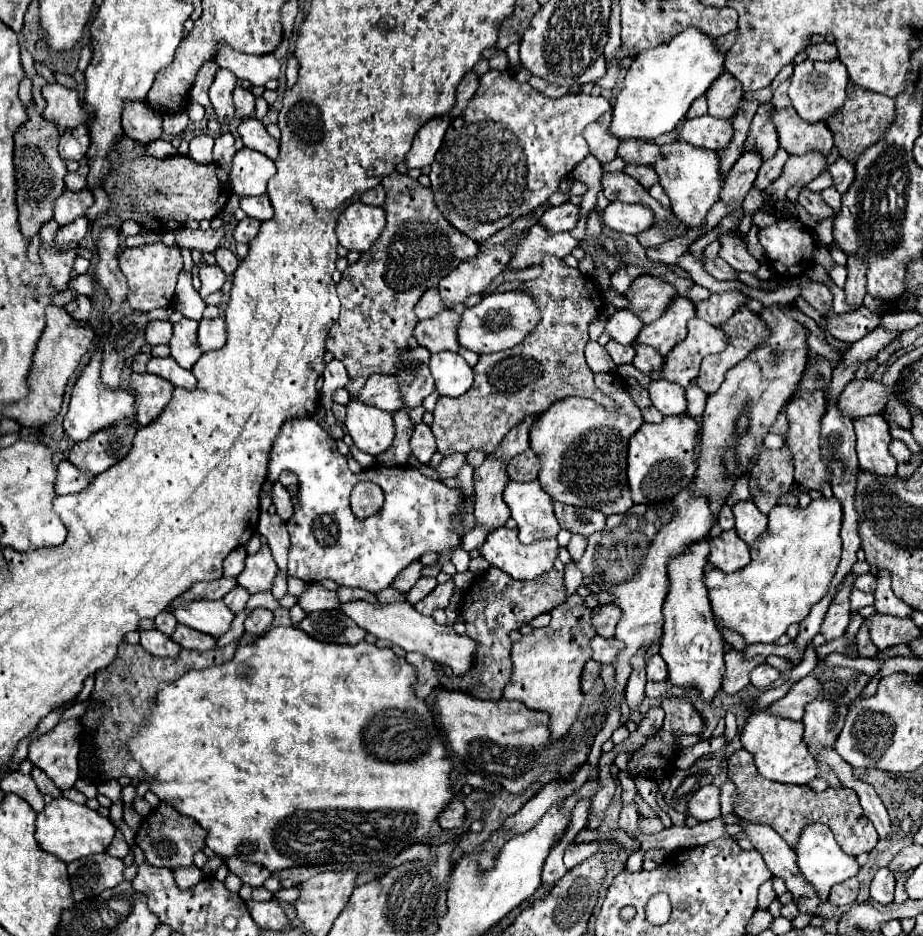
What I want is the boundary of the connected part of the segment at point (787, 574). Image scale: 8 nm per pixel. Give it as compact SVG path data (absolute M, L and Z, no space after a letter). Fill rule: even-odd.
M823 497L811 501L809 507L787 507L777 505L769 511L767 531L757 539L751 547L751 563L735 573L727 574L719 569L705 573L703 583L709 591L709 601L713 607L713 615L723 629L739 633L747 645L751 643L775 643L791 623L799 623L809 615L813 603L823 599L827 593L827 585L835 575L835 569L841 559L841 505L833 497L825 501Z

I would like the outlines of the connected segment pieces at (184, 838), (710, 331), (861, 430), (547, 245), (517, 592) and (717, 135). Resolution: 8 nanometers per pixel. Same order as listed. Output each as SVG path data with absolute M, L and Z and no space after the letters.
M161 803L143 819L141 829L135 835L135 845L145 853L145 861L149 865L177 869L193 865L193 855L205 847L205 835L207 831L191 817L183 817L169 803Z
M691 319L687 337L677 343L665 357L665 369L661 379L677 383L684 388L697 383L701 359L723 351L727 347L727 333L719 327L707 325L703 319Z
M869 415L853 421L857 433L857 457L863 471L875 475L893 475L897 461L889 453L889 425L881 415Z
M535 225L529 229L529 235L523 239L523 243L519 243L519 251L515 253L515 259L511 261L511 267L507 267L505 273L519 271L519 269L539 263L543 253L565 257L571 253L573 247L579 247L579 241L571 237L571 233L567 231L549 233L541 225Z
M489 567L481 577L477 577L469 589L463 591L461 615L465 619L467 635L477 643L475 651L475 667L467 675L447 677L443 671L437 671L437 679L445 689L463 691L477 699L499 701L501 691L511 677L511 639L509 633L519 629L523 623L529 623L533 617L555 609L559 603L567 599L563 573L551 571L543 575L543 579L535 581L517 581L511 579L505 571L497 567Z
M703 115L703 117L689 119L683 125L683 129L681 129L677 139L679 141L687 141L687 143L697 145L697 147L721 151L733 139L733 125L727 119Z

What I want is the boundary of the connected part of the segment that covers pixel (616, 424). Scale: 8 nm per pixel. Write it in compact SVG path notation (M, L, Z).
M597 373L595 383L617 403L615 411L591 399L563 399L533 421L529 445L541 461L539 483L555 501L599 509L605 515L625 513L633 505L625 469L627 445L629 437L643 425L643 413L627 393L625 379L619 373Z

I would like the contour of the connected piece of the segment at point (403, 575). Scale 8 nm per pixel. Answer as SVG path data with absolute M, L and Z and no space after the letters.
M419 561L411 563L411 567L405 567L405 571L401 571L401 573L395 577L395 581L393 581L391 587L397 589L399 593L407 593L407 591L415 585L415 581L419 579L421 569L423 569L423 565L421 565Z

